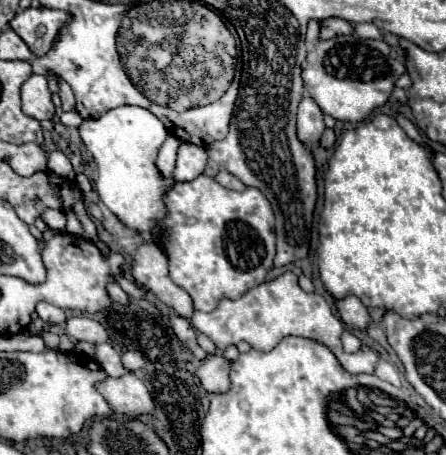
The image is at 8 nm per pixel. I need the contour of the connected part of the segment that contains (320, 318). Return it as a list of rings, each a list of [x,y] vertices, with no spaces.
[[[291,271],[279,275],[271,283],[257,285],[235,301],[223,299],[211,313],[195,311],[191,325],[195,327],[195,331],[207,335],[221,351],[225,351],[227,345],[237,345],[239,341],[247,341],[257,351],[271,351],[283,337],[301,335],[327,345],[339,359],[343,369],[347,369],[349,373],[373,373],[379,359],[379,355],[369,347],[361,347],[357,353],[347,355],[339,339],[343,333],[343,323],[337,315],[333,315],[327,299],[317,293],[305,293],[297,285],[297,277]]]

